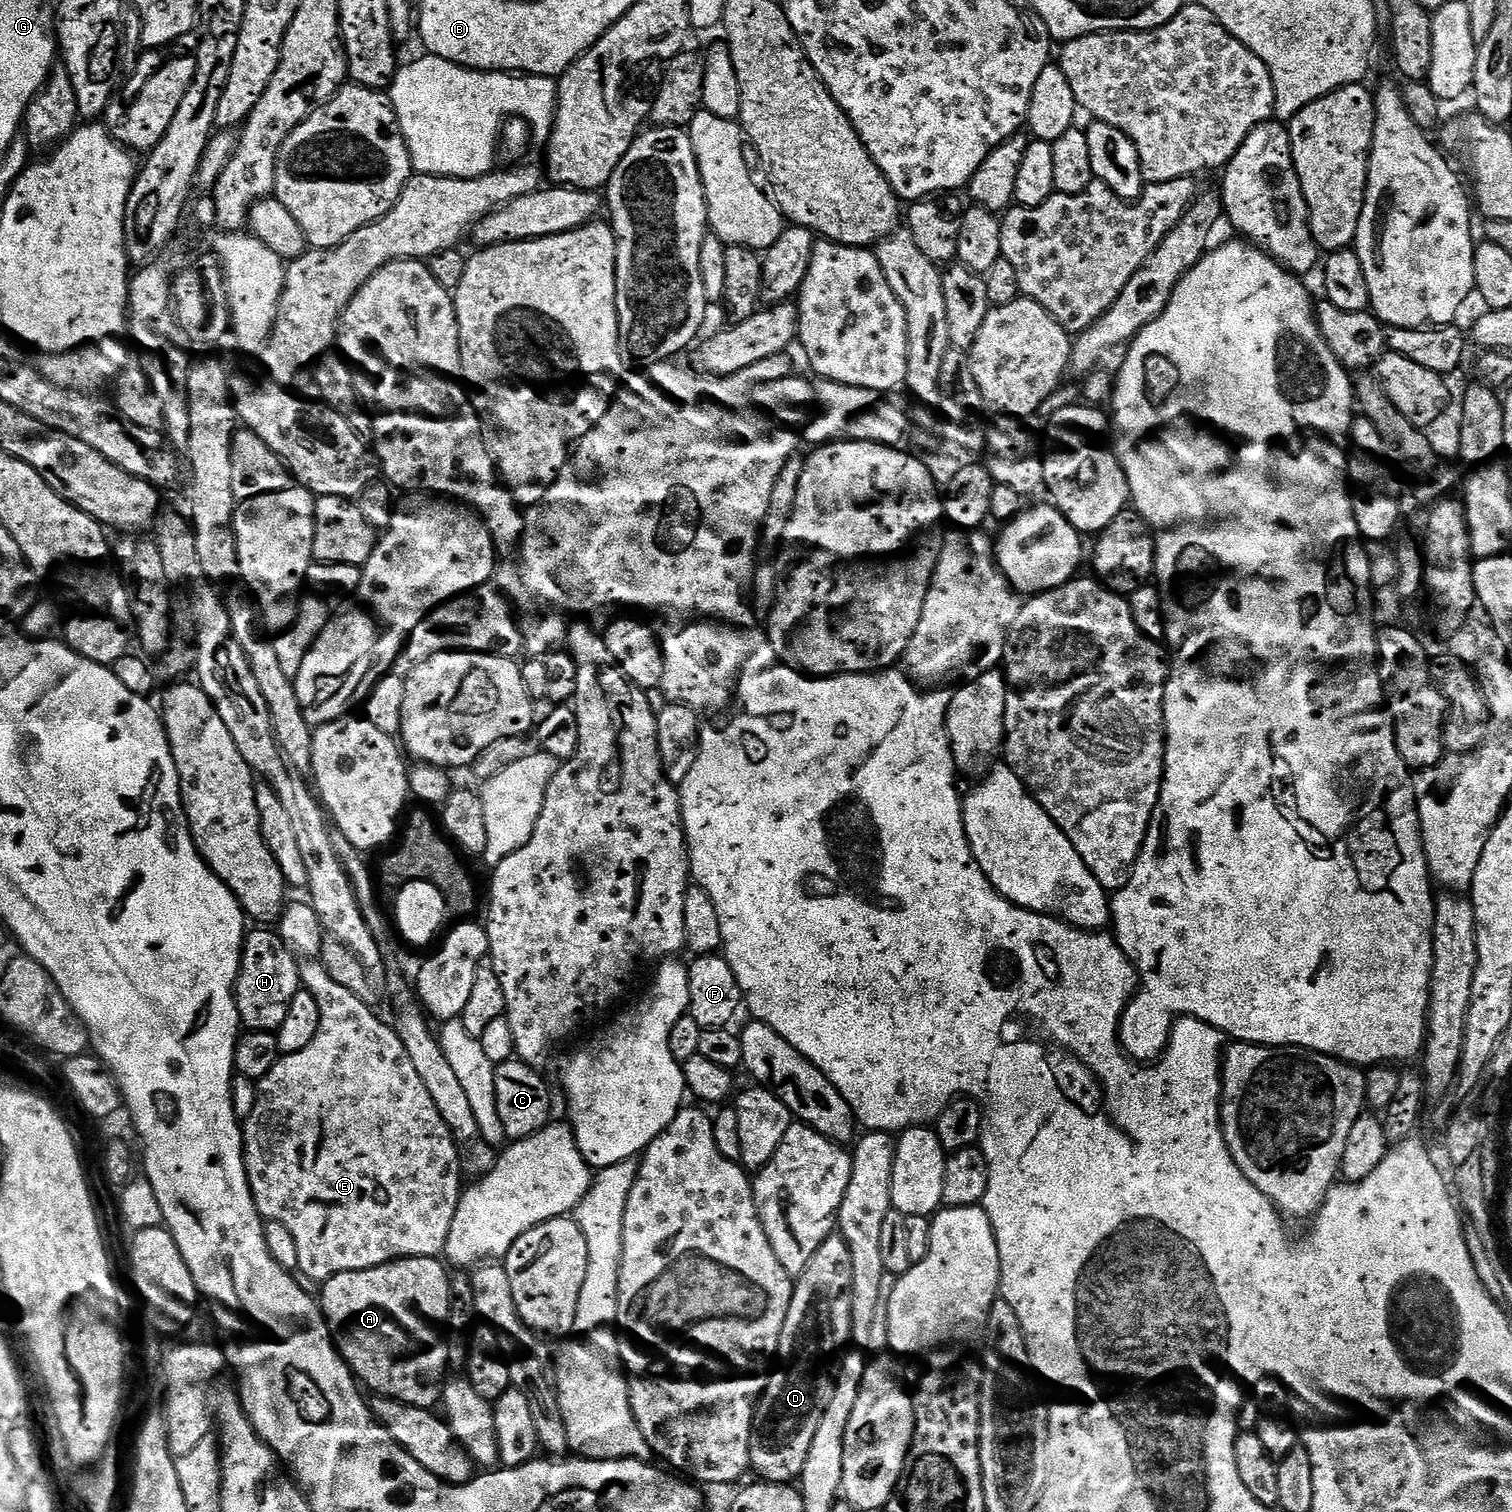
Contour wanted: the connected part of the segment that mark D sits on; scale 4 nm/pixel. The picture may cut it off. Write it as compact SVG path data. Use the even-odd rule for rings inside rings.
M833 1234L824 1239L818 1250L814 1250L814 1258L806 1262L806 1270L795 1277L790 1310L786 1310L786 1322L782 1326L780 1345L776 1347L780 1365L777 1368L775 1365L774 1371L769 1375L768 1385L764 1387L764 1392L756 1405L756 1414L752 1418L750 1468L753 1473L756 1471L760 1475L757 1477L761 1481L769 1484L792 1484L799 1481L802 1466L806 1466L806 1454L810 1454L814 1434L818 1431L818 1422L822 1422L822 1414L826 1406L830 1406L830 1398L834 1398L838 1353L847 1349L852 1340L851 1301L850 1250L839 1234Z

